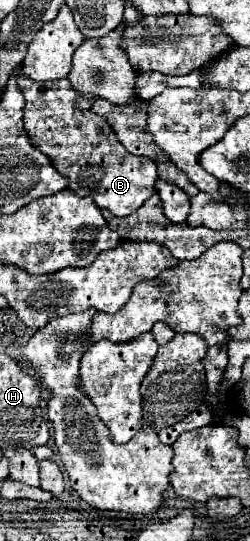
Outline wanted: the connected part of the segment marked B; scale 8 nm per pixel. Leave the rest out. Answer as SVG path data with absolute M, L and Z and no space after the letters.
M19 74L17 86L25 98L25 118L23 120L25 120L25 130L31 138L33 146L51 160L51 164L55 166L55 170L59 174L69 178L67 188L71 192L75 192L77 196L91 196L95 206L107 208L113 216L133 214L155 194L155 180L157 180L155 162L145 156L127 154L127 150L123 150L123 144L115 138L115 132L111 130L111 126L107 124L105 118L97 116L91 110L87 110L87 112L75 110L73 104L75 104L77 92L71 90L71 82L67 82L67 78L51 80L51 82L35 82L35 80Z

